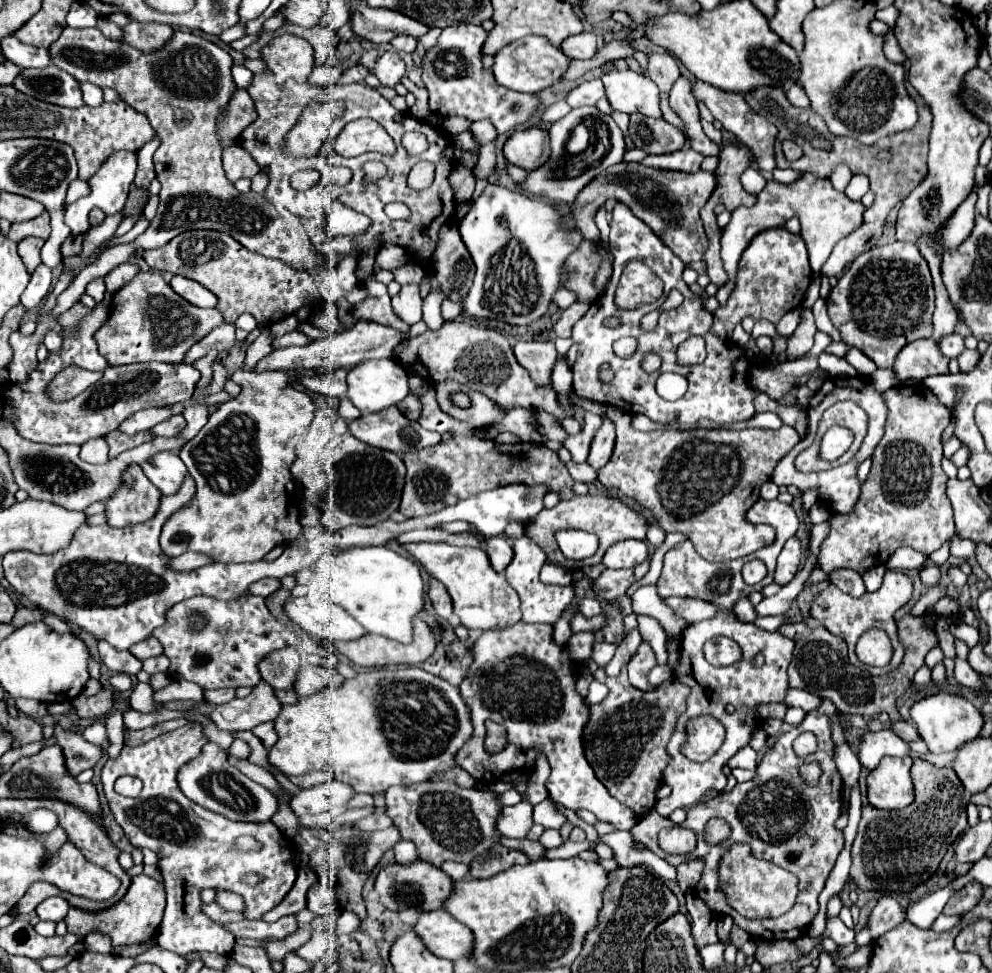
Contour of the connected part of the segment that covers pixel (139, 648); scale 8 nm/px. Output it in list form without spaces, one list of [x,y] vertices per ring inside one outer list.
[[[149,636],[149,638],[145,638],[143,642],[131,646],[129,652],[135,654],[135,658],[139,658],[139,660],[147,660],[147,658],[151,658],[151,656],[159,656],[159,654],[163,652],[163,648],[161,648],[161,642],[157,642],[157,638]]]

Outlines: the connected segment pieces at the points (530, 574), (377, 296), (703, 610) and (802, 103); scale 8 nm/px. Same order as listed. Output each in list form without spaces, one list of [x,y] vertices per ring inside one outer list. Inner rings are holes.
[[[529,536],[513,538],[511,544],[513,544],[513,560],[511,560],[511,566],[505,570],[505,578],[507,578],[507,582],[515,588],[515,592],[521,598],[523,622],[547,622],[547,624],[555,624],[557,618],[561,616],[561,612],[573,600],[573,596],[575,596],[573,588],[571,586],[547,586],[547,584],[543,584],[539,580],[539,570],[545,564],[546,554]]]
[[[373,276],[367,280],[365,286],[369,290],[369,298],[355,306],[355,316],[359,320],[363,318],[363,320],[379,322],[379,324],[385,324],[385,326],[393,326],[393,328],[397,328],[401,332],[407,332],[409,324],[405,324],[401,318],[397,318],[397,314],[393,314],[391,296],[389,296],[387,288],[377,284]]]
[[[667,598],[665,604],[675,612],[685,618],[685,622],[693,624],[705,618],[711,618],[715,614],[715,606],[697,598]]]
[[[793,84],[793,86],[787,90],[787,98],[789,98],[789,102],[793,102],[793,106],[797,106],[797,108],[807,108],[807,106],[809,106],[809,100],[805,98],[805,92],[801,92],[799,88],[801,88],[799,84]]]

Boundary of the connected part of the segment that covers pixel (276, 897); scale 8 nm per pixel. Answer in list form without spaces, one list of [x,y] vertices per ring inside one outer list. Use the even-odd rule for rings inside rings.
[[[189,722],[141,746],[123,746],[115,760],[109,758],[105,762],[101,770],[101,782],[113,816],[125,830],[125,836],[131,840],[131,844],[151,848],[159,856],[167,890],[167,908],[157,938],[159,946],[177,954],[207,950],[229,956],[235,948],[235,938],[227,934],[217,922],[199,912],[199,890],[215,888],[241,894],[245,900],[243,918],[261,920],[263,914],[273,910],[287,896],[297,878],[297,870],[293,866],[295,850],[273,822],[233,822],[225,816],[209,812],[207,808],[201,808],[183,796],[177,786],[177,770],[195,758],[205,744],[207,740],[201,734],[201,724]],[[123,774],[137,776],[143,782],[143,790],[137,798],[125,798],[113,790],[115,780]],[[239,836],[253,836],[261,848],[255,852],[239,852],[235,848],[235,840]],[[247,874],[259,874],[261,882],[243,882],[241,878]]]

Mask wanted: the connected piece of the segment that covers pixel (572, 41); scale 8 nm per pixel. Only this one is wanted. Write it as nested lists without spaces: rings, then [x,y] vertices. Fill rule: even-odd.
[[[581,32],[575,36],[565,38],[565,42],[559,46],[563,50],[565,56],[569,58],[579,58],[579,60],[587,60],[593,58],[597,52],[597,44],[595,44],[595,34],[593,32]]]

